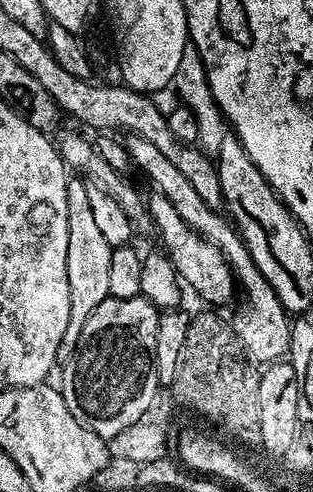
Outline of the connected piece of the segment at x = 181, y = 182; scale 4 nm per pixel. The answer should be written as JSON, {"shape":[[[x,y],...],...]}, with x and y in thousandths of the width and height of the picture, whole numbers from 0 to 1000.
{"shape":[[[399,272],[393,295],[412,311],[415,331],[450,343],[457,360],[476,362],[479,380],[534,398],[546,419],[572,431],[581,447],[636,480],[658,484],[700,504],[700,512],[722,524],[725,537],[744,549],[767,596],[783,596],[783,606],[796,612],[748,646],[738,646],[744,673],[770,693],[770,705],[780,707],[786,722],[821,740],[863,740],[907,730],[923,717],[927,640],[898,622],[866,577],[853,577],[840,553],[815,545],[815,528],[802,528],[802,512],[789,512],[783,492],[773,490],[754,465],[703,429],[661,423],[661,415],[649,415],[649,404],[636,398],[636,390],[623,390],[623,380],[597,366],[597,358],[572,352],[572,341],[559,341],[559,333],[546,333],[546,325],[534,325],[534,317],[521,317],[521,309],[495,301],[495,293],[470,293],[470,285],[428,272]]]}

